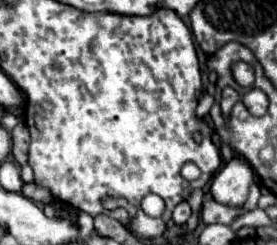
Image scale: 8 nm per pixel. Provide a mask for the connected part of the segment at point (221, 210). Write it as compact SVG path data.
M208 199L208 201L204 201L200 217L206 225L210 225L210 223L230 225L240 215L244 215L242 207L232 207L232 205L224 205L224 203L218 203L214 199Z

